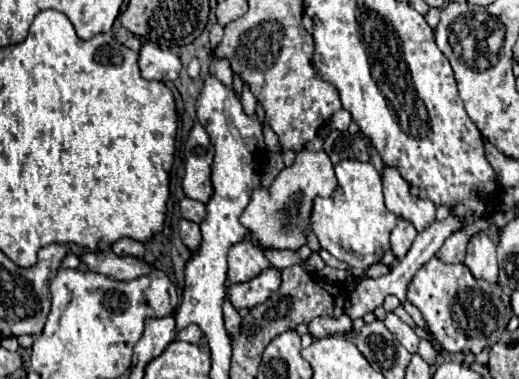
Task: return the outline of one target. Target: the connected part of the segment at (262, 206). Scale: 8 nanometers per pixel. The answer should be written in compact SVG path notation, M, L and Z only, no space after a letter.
M300 151L296 155L296 161L292 167L284 169L284 181L286 187L292 193L282 193L282 171L270 185L270 189L256 189L252 193L252 199L244 213L240 215L240 223L250 229L250 233L258 239L260 247L272 247L272 249L292 249L296 251L306 243L304 229L310 227L310 211L314 197L332 195L336 189L336 177L334 177L334 165L330 157L324 151Z

